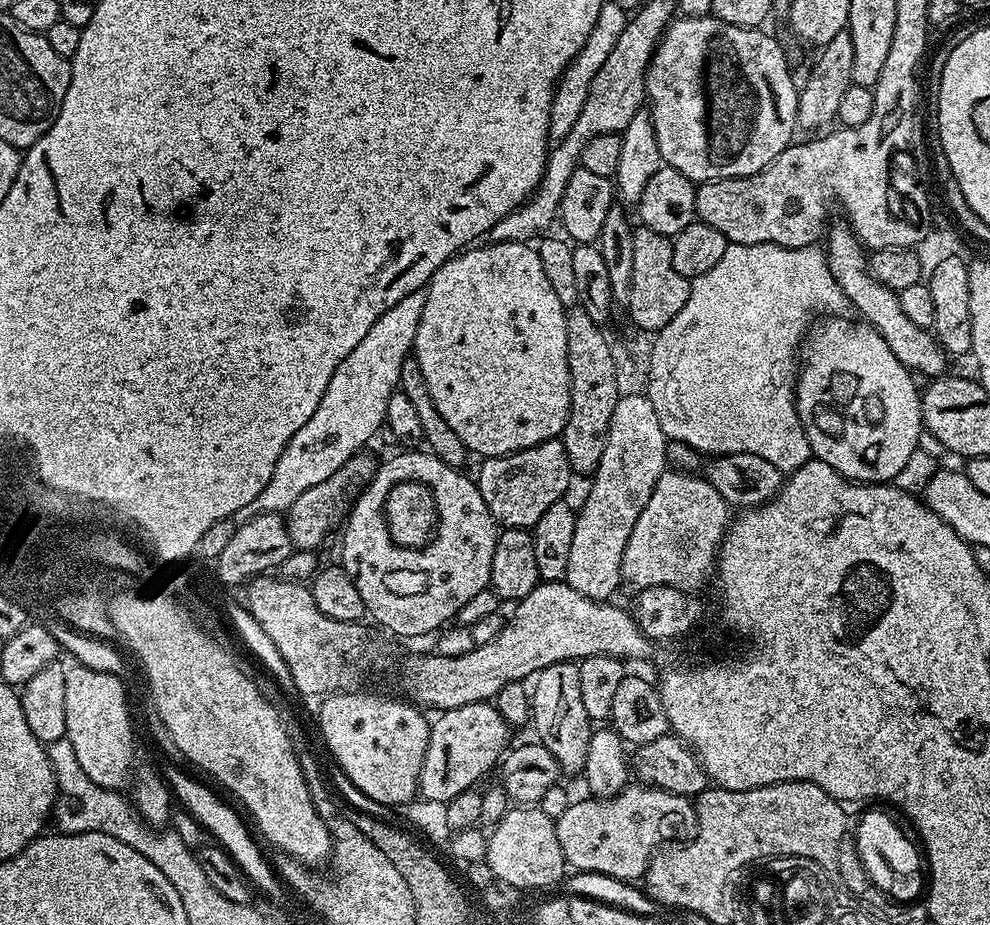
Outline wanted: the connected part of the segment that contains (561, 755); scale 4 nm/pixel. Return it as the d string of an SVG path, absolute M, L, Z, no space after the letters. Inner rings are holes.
M569 662L546 666L541 672L536 673L534 683L530 688L532 698L530 728L536 731L535 739L542 746L546 746L550 754L554 754L561 773L583 773L590 738L594 731L594 721L586 714L586 705L582 702L582 685L578 679L577 665Z

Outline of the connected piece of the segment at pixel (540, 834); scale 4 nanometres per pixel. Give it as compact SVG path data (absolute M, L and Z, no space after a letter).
M512 806L504 821L491 829L486 840L486 863L497 880L521 890L552 888L566 873L562 846L558 846L556 825L539 806Z

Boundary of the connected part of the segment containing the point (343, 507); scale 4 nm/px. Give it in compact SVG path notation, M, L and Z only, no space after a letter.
M368 450L356 452L344 463L326 482L318 482L318 486L310 486L310 490L298 494L286 513L288 533L292 539L292 547L296 550L316 550L323 542L324 535L341 527L347 521L352 505L360 497L365 486L376 477L378 460L368 453Z

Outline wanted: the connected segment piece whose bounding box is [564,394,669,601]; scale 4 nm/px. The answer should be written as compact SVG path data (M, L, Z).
M628 394L621 395L619 402L614 406L614 414L610 414L610 430L606 434L606 450L602 450L602 462L598 462L596 471L591 477L592 489L588 492L588 497L584 500L584 505L579 505L576 514L576 525L574 526L574 543L570 545L570 566L566 566L566 574L564 580L574 590L578 590L578 594L582 594L591 600L607 601L616 592L616 587L621 587L622 581L620 578L620 563L622 562L622 554L626 550L626 542L630 542L634 526L638 522L640 515L644 513L644 507L650 502L650 494L655 490L655 484L659 480L659 476L664 473L667 460L667 446L669 439L665 436L662 426L658 426L658 414L654 414L654 406L648 400L647 395L640 394L640 396L628 396Z

